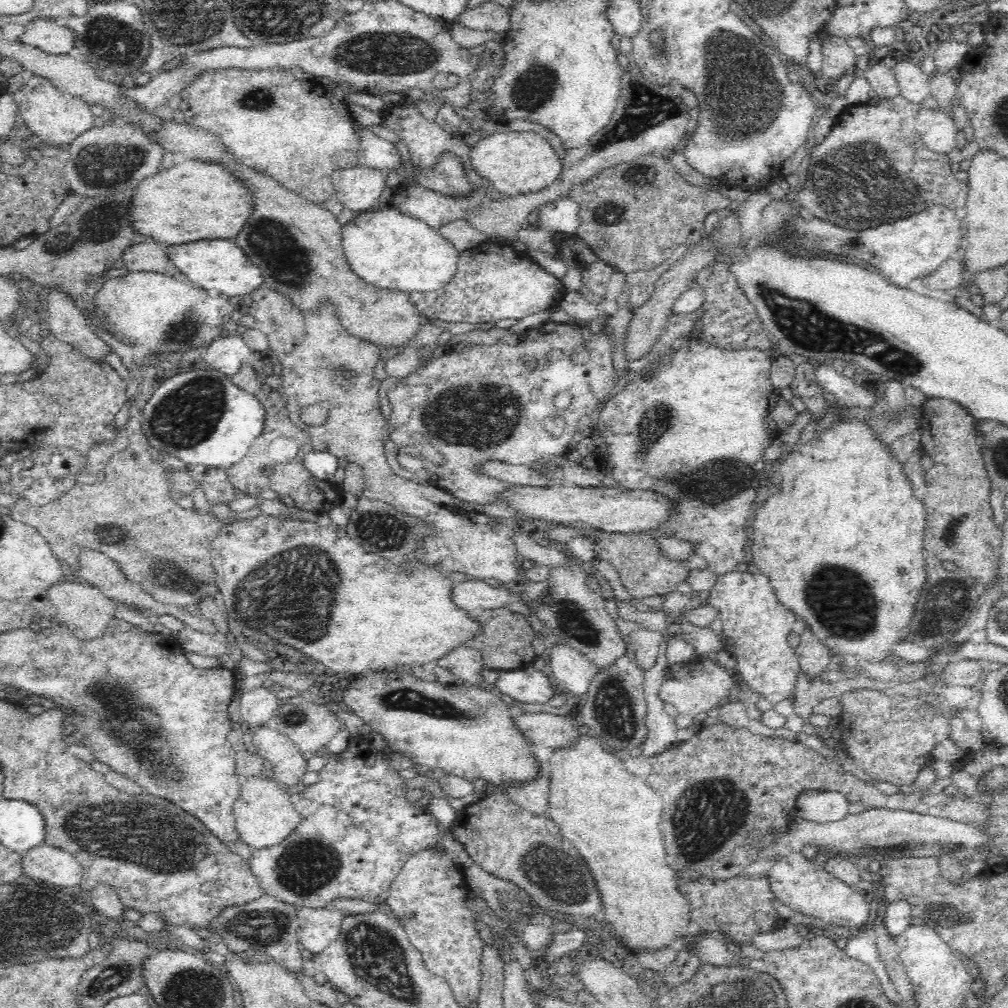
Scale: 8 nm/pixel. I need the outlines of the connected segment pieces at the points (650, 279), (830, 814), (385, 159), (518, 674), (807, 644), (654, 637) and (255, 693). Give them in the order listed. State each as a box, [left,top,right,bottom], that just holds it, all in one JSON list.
[[623,245,687,312],[795,791,849,824],[356,126,402,173],[497,665,554,704],[794,627,836,678],[624,626,664,671],[241,686,278,729]]

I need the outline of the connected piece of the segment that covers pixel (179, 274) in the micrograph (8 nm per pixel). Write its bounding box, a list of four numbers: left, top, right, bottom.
[123,241,189,282]

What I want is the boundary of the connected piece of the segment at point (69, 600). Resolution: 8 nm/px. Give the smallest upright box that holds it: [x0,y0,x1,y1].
[48,582,116,639]

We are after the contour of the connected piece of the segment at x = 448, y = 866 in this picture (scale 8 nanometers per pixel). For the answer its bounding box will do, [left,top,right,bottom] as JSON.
[385,846,483,1007]

